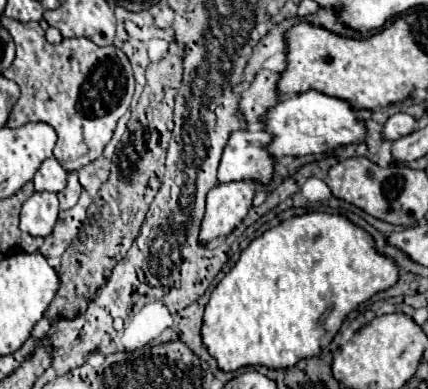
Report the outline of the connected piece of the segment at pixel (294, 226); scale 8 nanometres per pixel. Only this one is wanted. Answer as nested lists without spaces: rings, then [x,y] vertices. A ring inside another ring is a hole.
[[[319,211],[295,215],[253,239],[233,269],[215,287],[205,307],[203,343],[223,371],[235,371],[245,365],[287,369],[303,357],[321,353],[337,335],[343,319],[375,293],[393,287],[399,271],[397,261],[381,255],[375,249],[375,239],[347,217]],[[329,305],[335,305],[335,309],[325,315]]]

